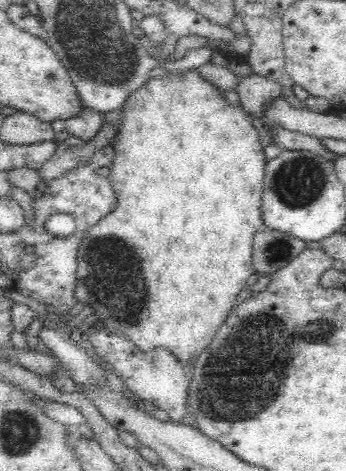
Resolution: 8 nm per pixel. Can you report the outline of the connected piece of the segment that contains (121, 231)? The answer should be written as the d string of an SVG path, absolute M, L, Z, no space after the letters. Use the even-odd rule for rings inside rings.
M196 68L189 69L188 71L173 74L168 72L169 74L166 76L164 70L157 71L152 74L152 76L141 86L141 88L137 88L137 90L133 91L127 100L125 100L121 110L122 115L120 116L120 127L118 127L118 134L115 136L114 142L114 151L115 156L112 162L111 172L109 174L109 180L113 191L117 197L117 204L114 206L114 209L107 214L107 216L103 216L102 219L98 220L98 223L95 223L84 236L81 244L79 245L77 251L77 268L76 268L76 279L78 280L74 284L74 297L76 302L83 302L85 306L91 306L91 310L93 310L93 314L97 316L97 322L103 322L105 328L112 332L112 334L116 334L117 336L126 336L140 350L141 352L149 352L149 350L153 350L153 348L166 348L171 354L173 354L174 358L176 358L183 366L189 362L189 360L193 360L193 358L197 358L209 344L211 344L211 340L213 336L217 334L217 330L223 322L225 322L225 318L231 314L232 307L237 303L235 297L243 290L245 286L245 282L247 279L254 273L253 272L253 263L251 263L251 258L253 253L253 247L251 244L253 242L253 237L257 234L257 231L263 229L265 227L265 223L263 223L261 218L261 204L262 204L262 193L264 190L264 172L266 165L266 158L264 153L264 147L259 143L259 134L255 127L253 127L252 121L247 116L246 110L241 105L230 105L223 99L223 91L215 86L211 82L207 82L203 76L199 75Z

